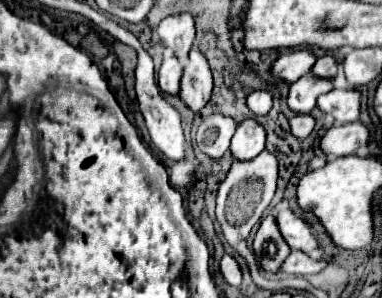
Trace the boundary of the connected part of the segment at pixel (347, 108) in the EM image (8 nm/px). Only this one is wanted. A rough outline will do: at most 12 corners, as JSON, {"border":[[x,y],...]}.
{"border":[[333,89],[317,107],[337,123],[359,119],[361,93]]}

